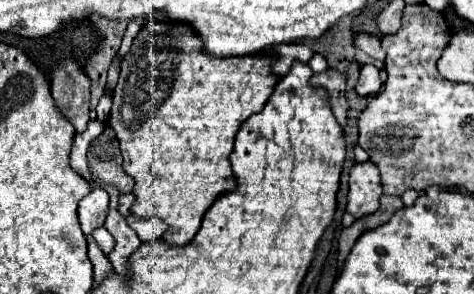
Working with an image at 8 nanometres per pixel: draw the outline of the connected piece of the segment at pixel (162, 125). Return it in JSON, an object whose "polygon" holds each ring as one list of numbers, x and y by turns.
{"polygon":[[149,19,123,57,109,115,109,125,115,129,121,143,123,169,135,179,135,203,131,213,137,217,161,217,169,225,165,235,169,245,189,243,213,201,237,187,229,163,235,135,247,117,263,109,277,81,279,77,271,69,271,51,217,61,217,57,205,53,201,39,189,25,185,27,177,21,153,23,153,19]]}

